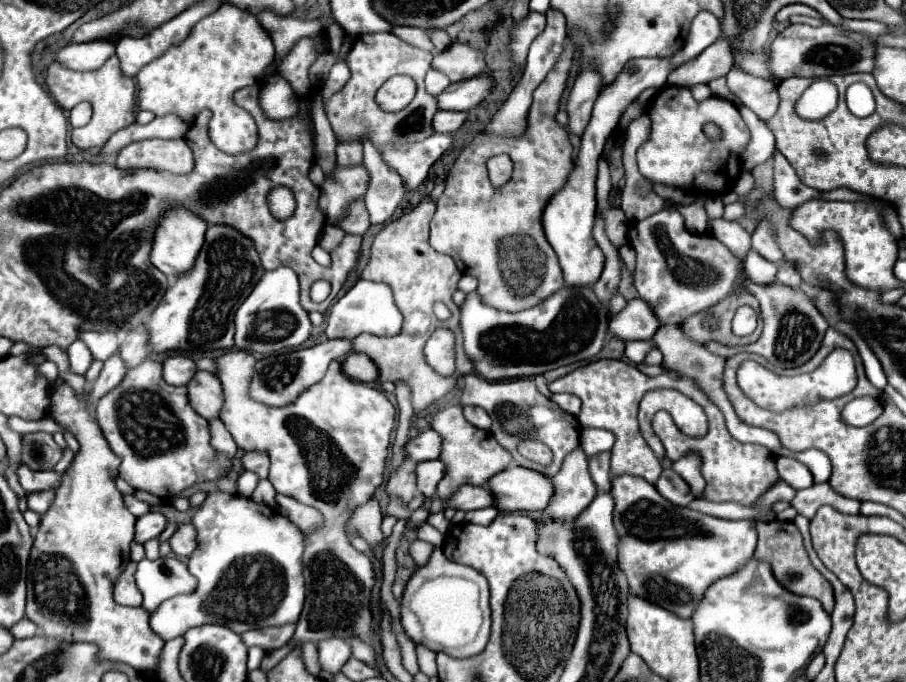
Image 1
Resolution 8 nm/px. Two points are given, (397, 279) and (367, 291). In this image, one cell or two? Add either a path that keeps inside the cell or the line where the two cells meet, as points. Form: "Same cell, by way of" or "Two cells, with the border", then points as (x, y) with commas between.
Two cells, with the border (403, 320), (403, 315), (394, 303), (391, 287), (388, 284), (362, 279)

